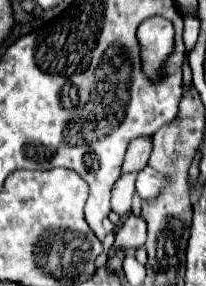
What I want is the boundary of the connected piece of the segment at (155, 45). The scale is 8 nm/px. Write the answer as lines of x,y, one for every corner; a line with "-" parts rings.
155,16
139,26
137,36
143,46
145,70
151,74
151,78
157,78
163,58
173,48
173,24
167,18

